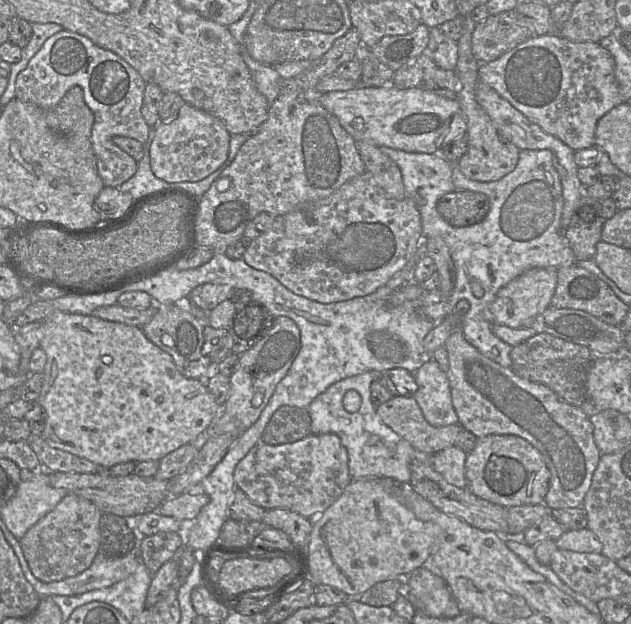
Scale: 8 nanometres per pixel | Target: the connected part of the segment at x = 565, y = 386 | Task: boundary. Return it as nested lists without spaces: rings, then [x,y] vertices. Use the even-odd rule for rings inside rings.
[[[537,333],[514,346],[510,353],[511,368],[521,378],[550,388],[562,401],[582,408],[588,416],[596,412],[588,398],[588,369],[596,357],[587,347],[565,341],[548,333]]]

